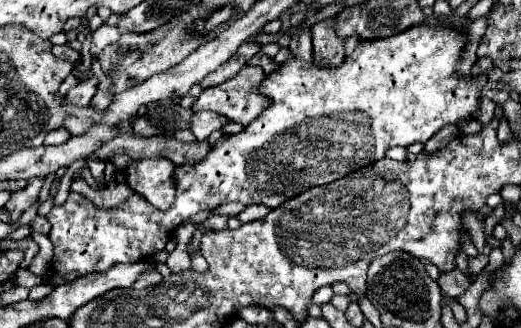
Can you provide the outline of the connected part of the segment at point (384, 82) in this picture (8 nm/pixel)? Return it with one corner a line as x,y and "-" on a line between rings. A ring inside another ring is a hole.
417,25
397,37
361,41
351,57
347,57
339,67
323,69
313,65
315,61
301,61
293,57
289,63
279,67
275,73
267,75
261,83
259,93
269,99
269,107
241,133
223,135
211,151
197,165
177,165
173,181
177,181
177,197
173,205
165,211
155,209
138,193
133,193
123,205
117,205
115,211
99,211
87,197
81,193
69,193
67,201
61,207
49,211
47,221
51,223
49,239
55,245
55,255
51,259
51,275
65,277
69,273
103,273
117,263
135,263
145,257
151,257
157,251
165,249
169,241
169,231
179,227
185,219
199,211
213,211
221,203
239,201
243,205
265,205
277,209
295,195
337,181
361,167
375,163
385,157
385,151
399,145
409,147
411,143
429,141
443,125
459,123
461,119
471,119
479,105
481,87
487,77
477,79
459,79
455,75
455,65
459,63
461,49
467,43
467,35
451,27
429,27
-
87,205
95,213
87,213

